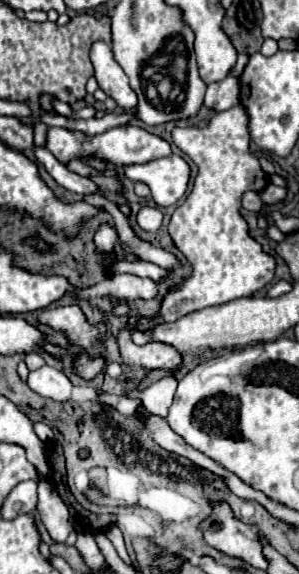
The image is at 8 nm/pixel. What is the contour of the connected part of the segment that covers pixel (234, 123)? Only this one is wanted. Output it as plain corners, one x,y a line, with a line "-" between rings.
237,105
237,107
231,107
229,111
215,113
205,127
175,127
171,131
171,137
173,137
173,143
185,155
189,155
189,159
199,167
199,173
193,181
193,189
191,189
189,197
185,199
183,205
179,205
175,209
175,213
171,215
171,221
169,221
169,233
171,233
177,249
189,261
191,273
187,277
183,277
179,285
169,287
169,291
161,299
161,309
155,317
151,317
151,319
147,319
147,317
127,317
127,325
119,331
117,347
119,347
123,363
127,367
141,367
147,373
157,371
157,369
177,373
183,367
183,355
167,343
151,341
151,343
145,343
145,345
135,345
133,339
131,339
131,331
147,331
151,327
157,327
159,323
171,323
171,321
175,321
175,319
191,313
191,311
199,311
199,309
205,309
205,307
211,307
211,305
223,305
223,303
229,303
229,301
241,299
241,297
251,297
255,291
263,289
273,279
273,273
275,273
273,255
267,255
265,251
261,251
261,245
249,237
247,223
239,215
243,191
247,191
247,189
265,189
265,185
269,181
269,177
261,171
257,157
253,157
249,153
249,129
247,129
245,109
241,105

